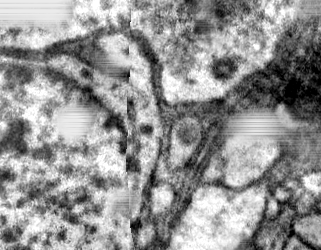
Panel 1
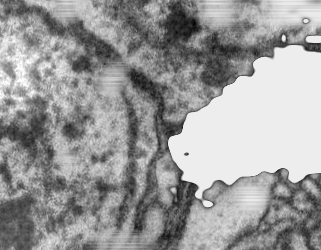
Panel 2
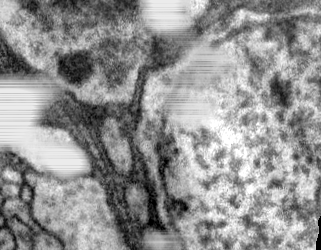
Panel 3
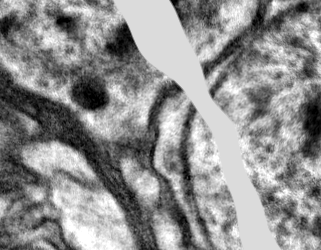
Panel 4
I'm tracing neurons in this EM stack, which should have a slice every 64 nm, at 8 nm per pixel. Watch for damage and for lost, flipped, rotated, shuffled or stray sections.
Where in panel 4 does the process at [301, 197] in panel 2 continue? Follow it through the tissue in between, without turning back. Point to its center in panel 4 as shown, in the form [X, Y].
[33, 217]

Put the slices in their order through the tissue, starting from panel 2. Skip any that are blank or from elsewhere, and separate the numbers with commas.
2, 4, 3, 1

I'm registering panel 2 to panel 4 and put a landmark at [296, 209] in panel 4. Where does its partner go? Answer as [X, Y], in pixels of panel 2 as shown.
[51, 216]

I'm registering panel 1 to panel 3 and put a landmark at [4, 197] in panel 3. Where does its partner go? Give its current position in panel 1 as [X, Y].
[294, 201]

